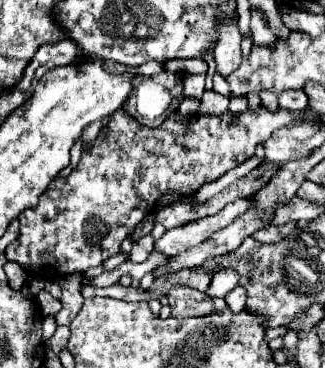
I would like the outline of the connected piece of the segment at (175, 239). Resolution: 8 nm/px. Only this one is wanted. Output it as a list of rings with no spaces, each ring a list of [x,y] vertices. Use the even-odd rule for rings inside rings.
[[[251,198],[238,199],[237,202],[227,204],[215,216],[207,216],[207,218],[201,218],[201,220],[193,220],[189,224],[183,224],[183,226],[177,226],[173,230],[167,230],[155,242],[155,250],[163,252],[167,256],[177,256],[177,254],[181,254],[181,252],[185,252],[185,250],[189,250],[193,246],[199,246],[213,232],[229,226],[249,206],[251,206]]]

